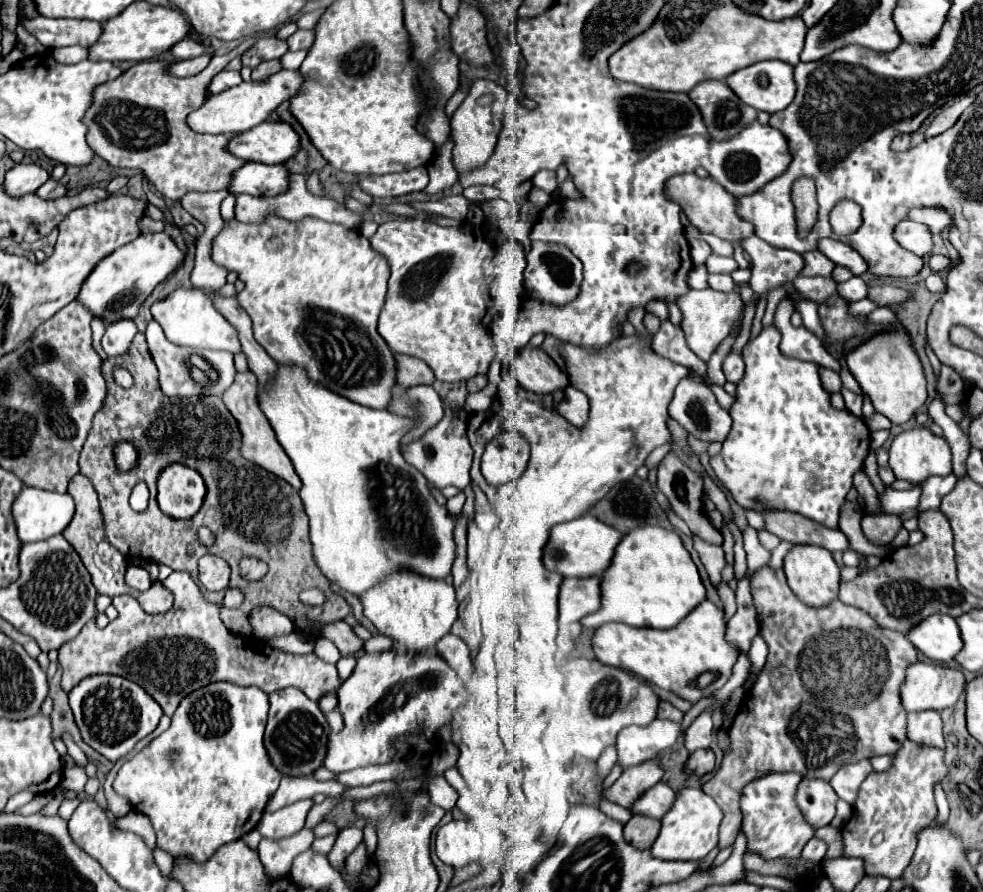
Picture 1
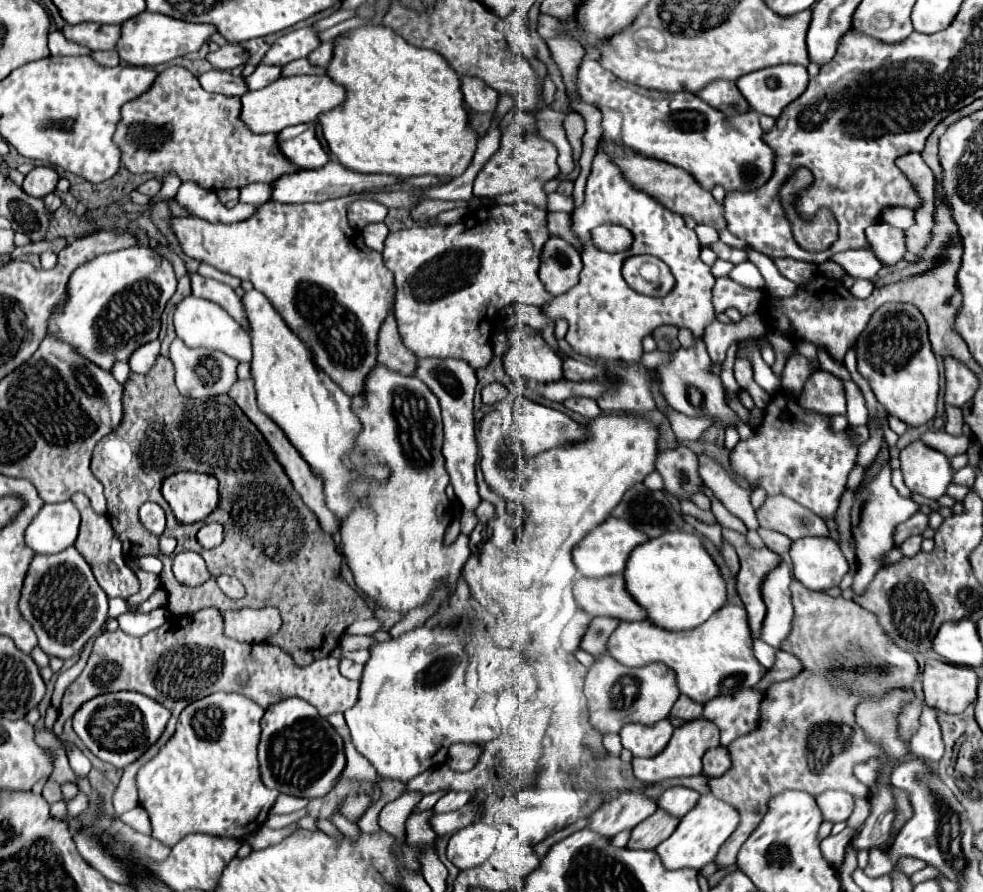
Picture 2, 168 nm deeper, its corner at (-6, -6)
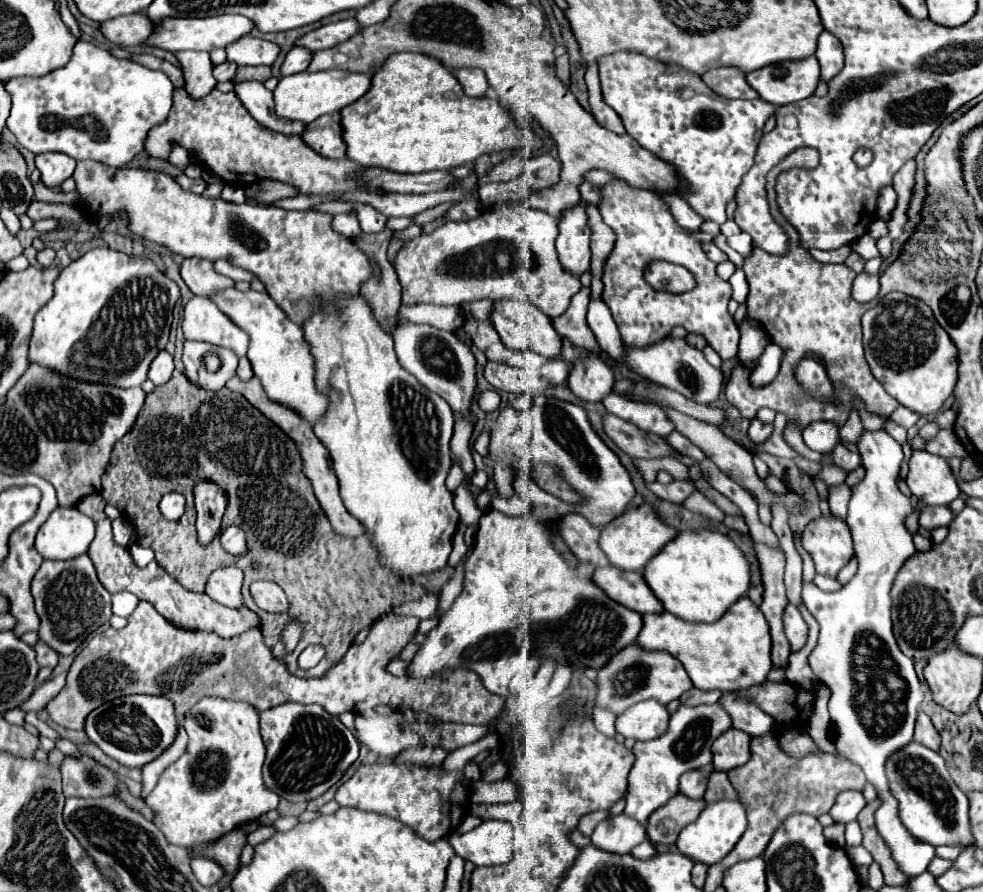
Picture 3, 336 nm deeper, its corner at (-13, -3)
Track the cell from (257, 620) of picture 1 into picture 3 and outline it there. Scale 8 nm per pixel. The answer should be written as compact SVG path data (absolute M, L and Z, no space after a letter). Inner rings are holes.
M89 494L85 498L81 498L77 502L77 510L83 514L89 514L97 526L95 532L95 540L89 546L89 558L93 560L95 568L97 568L97 576L101 580L101 584L111 592L131 592L135 594L139 600L145 600L149 604L153 604L153 608L157 612L161 612L169 622L187 628L187 630L209 630L215 632L223 638L233 638L239 636L247 630L253 630L257 626L261 626L261 618L251 612L249 608L227 608L215 600L211 600L207 594L195 594L189 592L185 588L181 588L181 584L177 584L177 580L173 580L161 566L157 566L155 562L151 562L145 568L139 568L133 560L127 548L115 544L113 540L113 532L111 532L111 520L105 516L103 508L105 508L105 500L99 494Z

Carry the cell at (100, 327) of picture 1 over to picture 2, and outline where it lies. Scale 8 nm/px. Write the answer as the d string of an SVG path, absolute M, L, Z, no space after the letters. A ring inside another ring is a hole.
M116 362L114 367L112 368L111 374L120 384L124 385L129 378L130 371L131 370L128 364Z

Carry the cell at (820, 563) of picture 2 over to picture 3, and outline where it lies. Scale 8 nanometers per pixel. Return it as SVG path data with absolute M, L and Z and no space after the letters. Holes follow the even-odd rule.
M819 516L811 520L801 536L803 548L815 564L815 572L837 578L839 570L853 556L849 526L835 516Z

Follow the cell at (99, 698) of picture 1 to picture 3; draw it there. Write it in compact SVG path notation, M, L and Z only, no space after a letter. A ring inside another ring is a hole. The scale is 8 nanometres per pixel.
M121 696L117 700L101 704L87 716L85 734L119 764L129 768L141 768L143 764L155 760L177 734L173 702L165 696Z

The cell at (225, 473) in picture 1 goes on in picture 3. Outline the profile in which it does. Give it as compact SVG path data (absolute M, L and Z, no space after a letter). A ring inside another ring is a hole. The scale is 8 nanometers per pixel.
M179 370L173 372L171 380L167 384L155 386L153 392L147 394L145 406L139 412L135 426L129 434L125 434L113 448L109 466L103 474L103 490L101 496L107 500L107 504L113 504L123 512L123 516L135 526L137 530L137 544L149 546L155 552L155 560L169 576L173 576L183 588L191 592L203 592L207 578L217 568L225 566L237 566L245 570L245 582L243 582L243 600L245 606L259 614L261 618L261 630L264 642L271 652L279 658L283 654L283 642L281 632L287 626L289 620L301 620L303 624L303 636L297 648L287 656L287 668L291 674L313 678L321 676L327 668L337 664L341 656L351 646L355 634L381 618L387 610L391 610L393 604L401 604L403 598L403 586L397 576L385 576L381 568L377 568L377 560L373 560L373 548L369 548L369 540L363 536L347 538L333 532L325 512L321 510L317 498L313 496L309 480L301 472L301 456L297 452L297 446L293 440L287 444L287 436L275 426L271 420L267 420L257 408L253 408L241 394L221 388L219 392L209 392L195 388L185 374ZM199 480L215 480L227 490L229 506L225 510L223 522L225 526L239 526L245 532L247 538L247 554L233 556L227 554L221 544L201 544L197 540L195 530L195 508L193 508L193 484ZM165 492L181 492L187 498L185 514L177 522L169 522L161 516L157 504ZM251 562L261 562L261 570L251 570ZM253 580L271 580L279 584L289 600L289 612L283 614L271 614L255 606L249 586ZM319 644L327 650L323 660L311 668L303 670L297 666L299 654L309 646Z

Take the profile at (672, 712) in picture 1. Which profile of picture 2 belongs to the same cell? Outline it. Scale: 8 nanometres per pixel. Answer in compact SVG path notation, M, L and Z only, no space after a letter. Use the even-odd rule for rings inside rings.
M680 695L680 699L674 703L670 715L672 715L672 717L678 717L678 719L682 719L682 721L692 721L692 719L696 719L696 717L702 717L702 707L704 707L704 705L694 703L690 697Z

